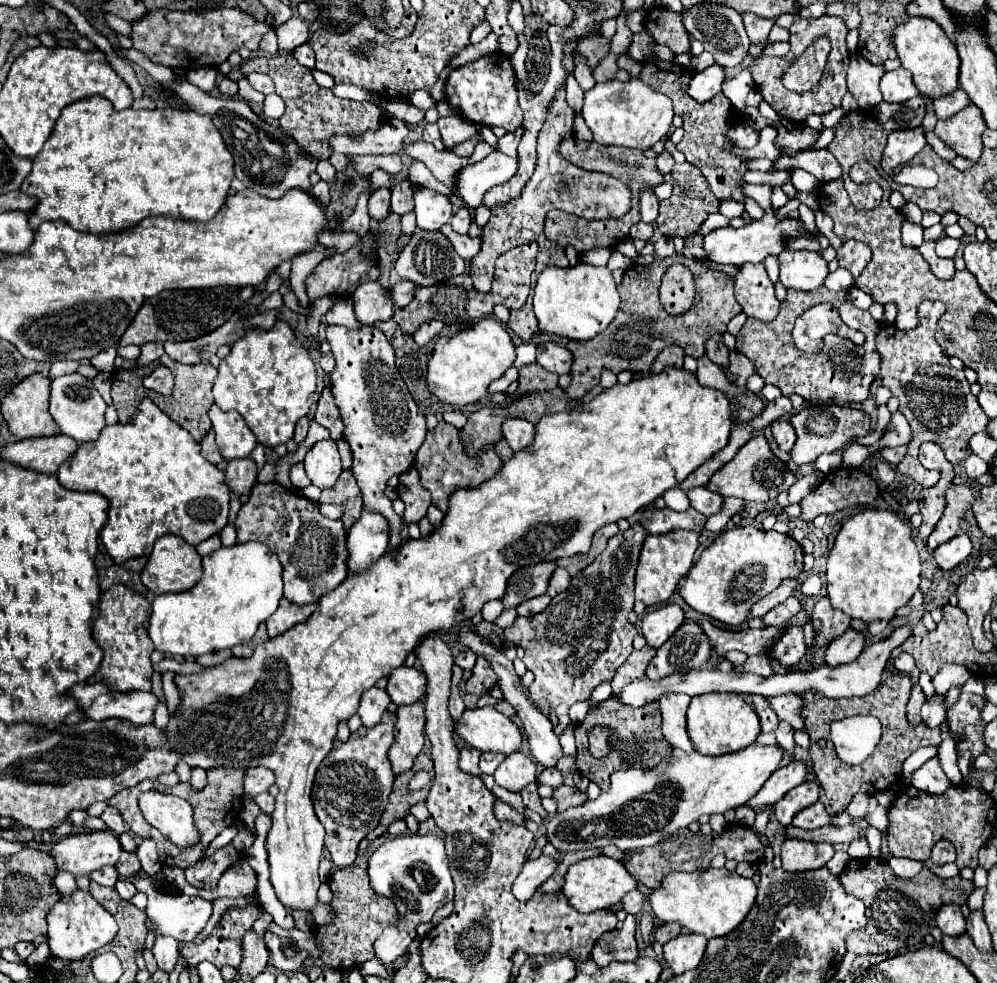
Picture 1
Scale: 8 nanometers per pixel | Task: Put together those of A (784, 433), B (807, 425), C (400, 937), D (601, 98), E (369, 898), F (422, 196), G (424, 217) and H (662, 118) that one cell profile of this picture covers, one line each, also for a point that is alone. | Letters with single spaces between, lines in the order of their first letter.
A
B
C
D H
E
F G

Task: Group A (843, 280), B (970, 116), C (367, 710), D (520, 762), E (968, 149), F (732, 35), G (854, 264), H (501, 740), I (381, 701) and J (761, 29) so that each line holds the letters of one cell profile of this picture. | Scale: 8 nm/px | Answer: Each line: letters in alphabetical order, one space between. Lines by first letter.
A
B E
C I
D
F
G
H
J

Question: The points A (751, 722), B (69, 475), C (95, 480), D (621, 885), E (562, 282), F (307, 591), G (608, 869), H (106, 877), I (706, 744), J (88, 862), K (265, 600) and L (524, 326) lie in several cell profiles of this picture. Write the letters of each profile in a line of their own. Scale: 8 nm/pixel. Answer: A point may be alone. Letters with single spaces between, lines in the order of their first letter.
A I
B C
D G
E
F
H
J
K
L

